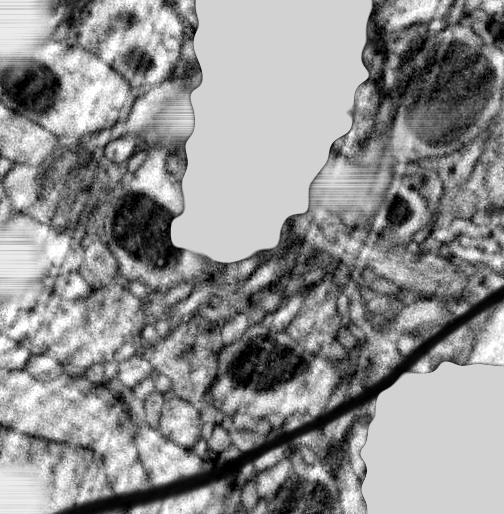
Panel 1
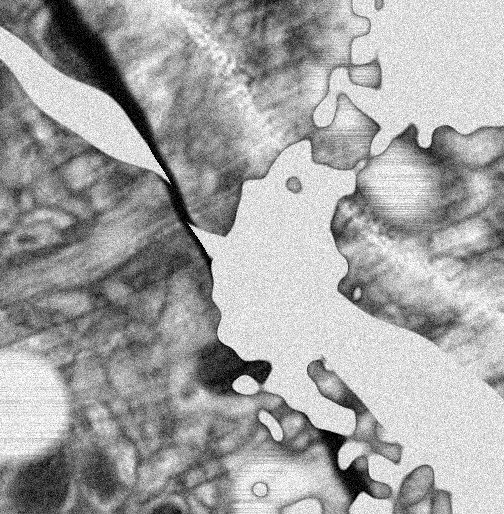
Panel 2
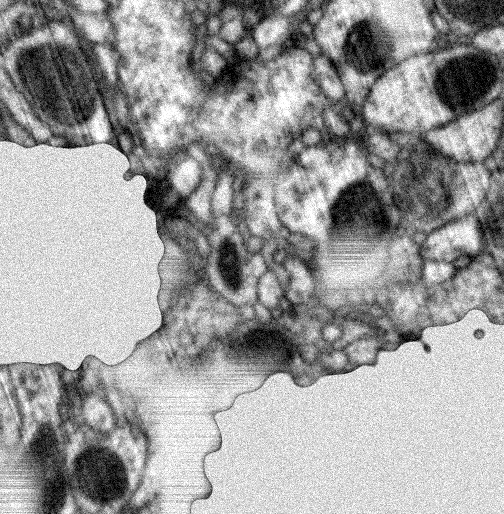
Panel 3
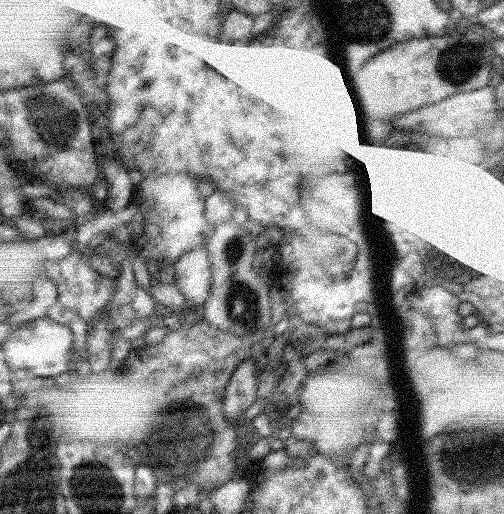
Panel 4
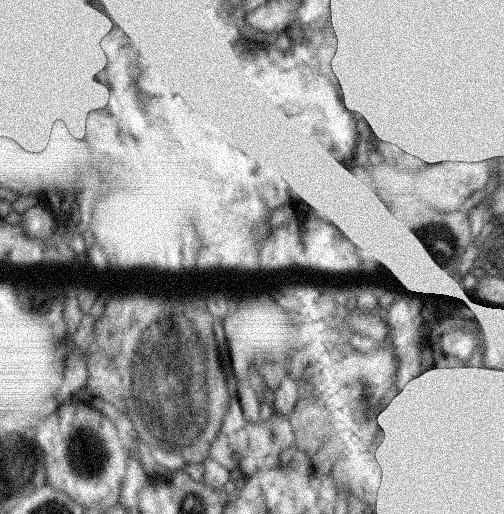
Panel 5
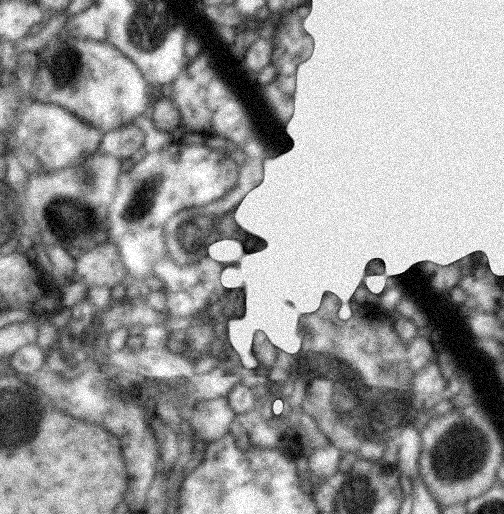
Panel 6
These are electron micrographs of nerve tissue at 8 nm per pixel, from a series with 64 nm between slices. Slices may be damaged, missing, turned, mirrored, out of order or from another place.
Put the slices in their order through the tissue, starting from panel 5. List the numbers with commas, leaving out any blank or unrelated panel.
5, 6, 4, 3, 2, 1

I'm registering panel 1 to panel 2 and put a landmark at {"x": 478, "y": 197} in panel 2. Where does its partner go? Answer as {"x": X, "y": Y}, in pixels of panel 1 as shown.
{"x": 29, "y": 198}

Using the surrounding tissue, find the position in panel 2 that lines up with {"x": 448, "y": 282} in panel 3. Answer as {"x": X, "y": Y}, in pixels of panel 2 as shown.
{"x": 458, "y": 274}

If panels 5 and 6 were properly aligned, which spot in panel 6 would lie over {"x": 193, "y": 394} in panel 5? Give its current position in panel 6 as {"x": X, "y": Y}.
{"x": 345, "y": 399}

